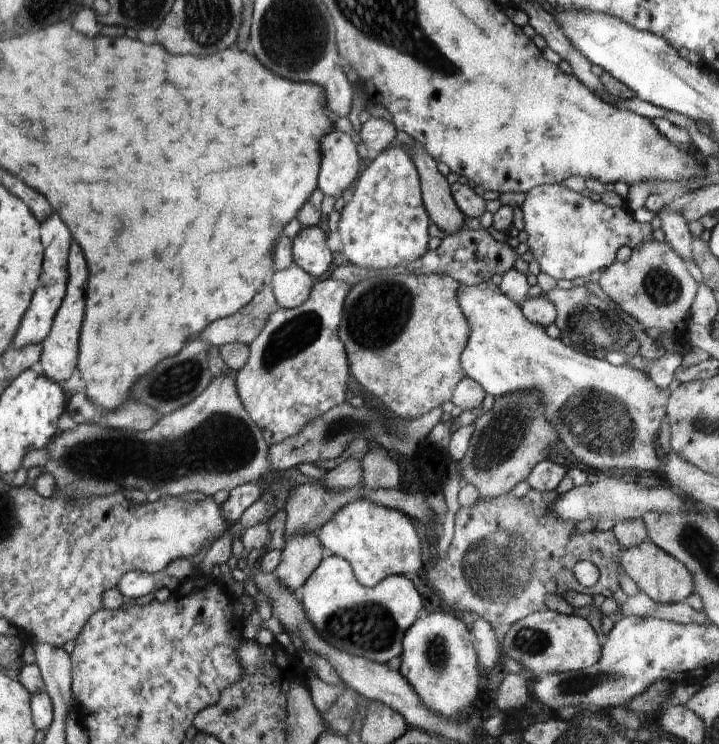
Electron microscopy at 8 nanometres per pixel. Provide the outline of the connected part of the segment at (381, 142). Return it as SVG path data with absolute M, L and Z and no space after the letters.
M371 117L367 122L362 124L358 134L362 144L369 151L378 154L395 145L398 132L392 122Z

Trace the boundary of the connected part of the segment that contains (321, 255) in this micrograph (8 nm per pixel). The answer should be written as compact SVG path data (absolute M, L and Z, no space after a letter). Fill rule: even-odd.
M302 227L291 242L293 263L317 280L328 272L334 260L327 244L327 235L318 227Z

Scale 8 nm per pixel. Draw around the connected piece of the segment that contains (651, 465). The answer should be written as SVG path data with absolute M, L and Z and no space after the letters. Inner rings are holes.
M488 281L472 287L460 287L458 303L462 313L472 326L470 338L462 352L460 362L465 377L472 378L485 392L495 399L520 390L540 390L544 396L546 418L556 430L559 440L574 454L576 461L588 466L601 475L620 473L623 470L659 470L661 460L656 453L654 442L658 438L660 424L666 414L666 406L671 396L668 387L658 390L658 386L644 374L629 366L612 366L605 359L576 352L559 339L546 333L542 324L530 322L521 308L508 299Z

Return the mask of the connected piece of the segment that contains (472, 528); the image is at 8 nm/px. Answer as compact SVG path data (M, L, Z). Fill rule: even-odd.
M528 490L526 496L517 498L512 491L496 498L480 497L474 506L461 507L456 514L454 524L454 538L448 552L438 557L438 562L428 570L428 580L436 588L440 600L458 612L478 614L493 628L502 625L513 625L531 613L544 610L545 600L551 595L562 597L564 592L572 590L594 597L601 594L612 596L612 592L619 588L618 576L623 572L619 561L622 549L612 531L601 532L590 528L588 532L578 532L575 522L568 522L562 518L552 516L548 502L544 502L544 494L536 490ZM588 560L598 568L598 582L590 587L584 587L574 575L574 568L578 562Z

